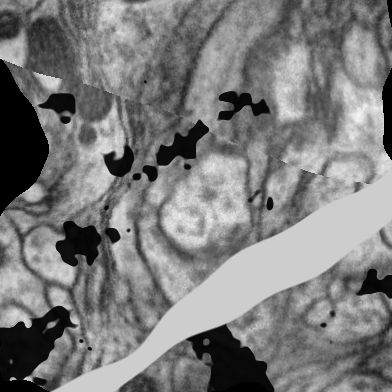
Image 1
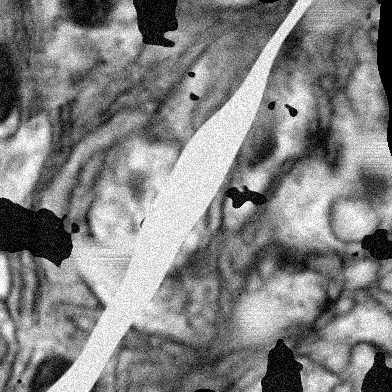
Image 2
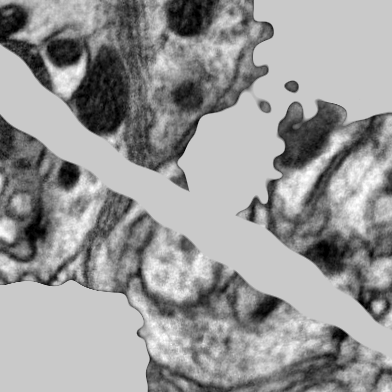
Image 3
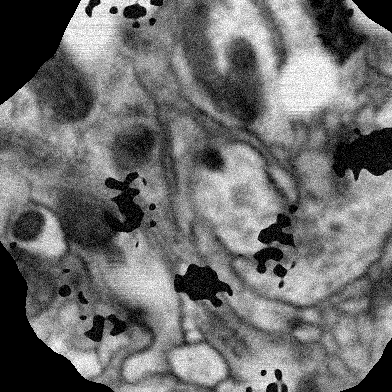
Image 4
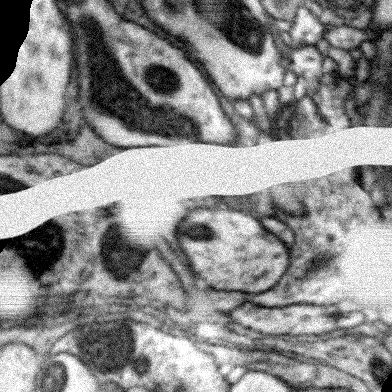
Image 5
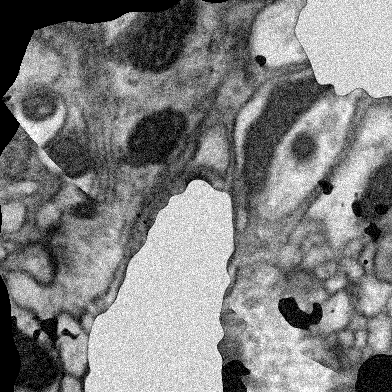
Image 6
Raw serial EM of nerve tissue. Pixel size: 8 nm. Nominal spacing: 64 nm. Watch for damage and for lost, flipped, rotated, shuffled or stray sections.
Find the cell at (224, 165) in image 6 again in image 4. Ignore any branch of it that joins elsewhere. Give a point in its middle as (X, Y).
(189, 138)

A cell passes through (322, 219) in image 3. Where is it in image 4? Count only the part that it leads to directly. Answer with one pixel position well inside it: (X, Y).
(312, 119)

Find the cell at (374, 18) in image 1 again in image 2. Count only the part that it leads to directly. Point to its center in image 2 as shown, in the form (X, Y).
(364, 49)

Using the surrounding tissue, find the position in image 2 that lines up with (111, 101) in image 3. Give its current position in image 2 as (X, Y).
(0, 94)

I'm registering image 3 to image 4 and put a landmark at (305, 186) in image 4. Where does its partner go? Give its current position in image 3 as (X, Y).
(236, 286)

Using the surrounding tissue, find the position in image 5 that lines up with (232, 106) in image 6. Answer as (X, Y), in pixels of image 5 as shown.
(99, 151)

